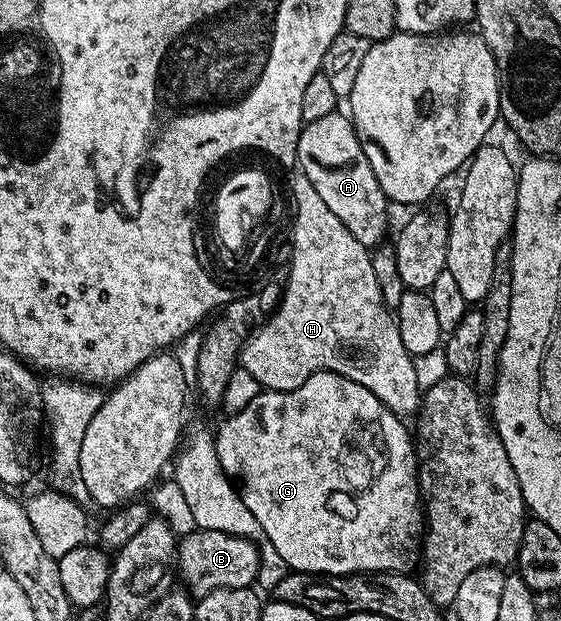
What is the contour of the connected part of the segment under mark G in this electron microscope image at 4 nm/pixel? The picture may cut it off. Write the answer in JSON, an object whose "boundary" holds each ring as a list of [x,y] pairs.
{"boundary":[[[321,369],[308,375],[308,379],[304,379],[304,383],[292,391],[261,391],[243,410],[231,413],[225,419],[227,421],[213,434],[214,452],[219,457],[220,467],[236,482],[245,507],[255,515],[263,528],[263,535],[284,559],[287,570],[339,577],[345,573],[410,573],[413,565],[415,568],[419,564],[420,550],[424,545],[424,506],[418,491],[416,445],[411,430],[410,433],[406,430],[407,422],[384,407],[384,403],[380,403],[380,399],[376,399],[368,387],[360,387],[360,383],[333,373],[331,369]]]}

